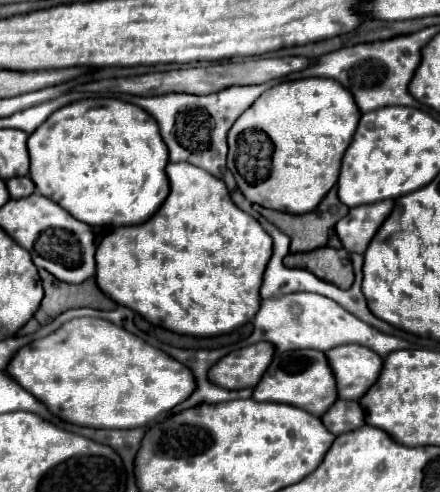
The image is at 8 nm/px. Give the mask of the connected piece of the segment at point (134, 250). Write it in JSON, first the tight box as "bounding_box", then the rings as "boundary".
{"bounding_box":[96,162,272,336],"boundary":[[[188,162],[168,164],[170,196],[146,222],[120,226],[108,234],[96,250],[96,282],[114,302],[142,314],[148,322],[188,336],[220,336],[252,322],[260,306],[260,286],[268,260],[272,258],[272,238],[250,214],[242,212],[230,198],[222,180]]]}

